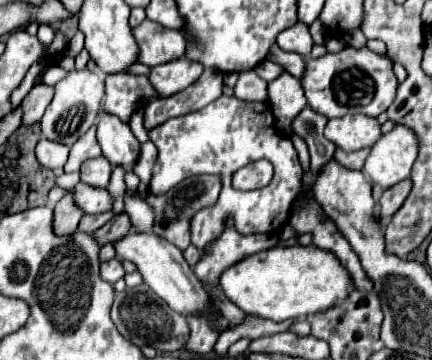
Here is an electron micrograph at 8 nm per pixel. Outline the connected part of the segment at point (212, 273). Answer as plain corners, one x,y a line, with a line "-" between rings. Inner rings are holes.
225,229
223,235
205,249
205,255
195,265
195,275
201,283
217,287
217,281
223,269
241,261
241,257
249,257
249,253
275,247
275,243
277,243
277,237
269,237
269,235
241,237
237,235
235,229

